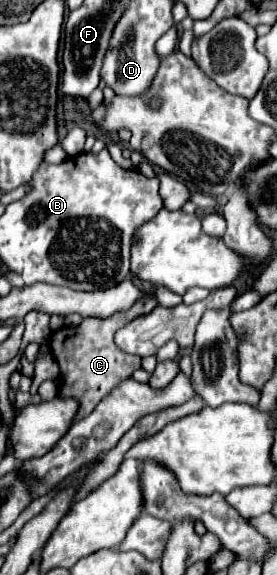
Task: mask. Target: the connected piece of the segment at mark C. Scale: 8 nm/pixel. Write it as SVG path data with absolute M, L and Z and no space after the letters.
M145 296L145 298L141 298L141 302L135 302L125 312L117 312L109 318L89 316L89 318L83 318L83 322L77 328L63 328L63 330L57 330L51 334L49 346L51 346L55 360L59 362L61 378L63 378L63 384L59 388L59 396L79 398L81 408L77 412L77 420L89 416L89 412L95 410L99 400L103 400L121 380L131 378L131 374L137 368L141 368L141 358L133 356L133 354L125 354L113 342L113 334L121 326L125 326L125 322L131 322L133 318L151 312L155 306L157 306L157 300Z

